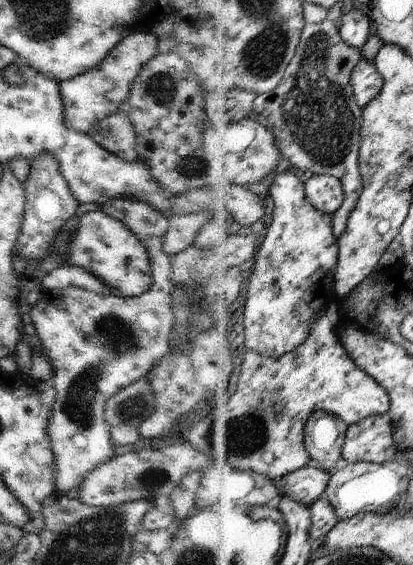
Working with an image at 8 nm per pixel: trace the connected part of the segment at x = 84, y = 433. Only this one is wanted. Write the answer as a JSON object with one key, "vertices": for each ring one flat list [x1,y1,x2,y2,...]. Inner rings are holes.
{"vertices":[[117,199,98,209,115,221,121,221,147,247,153,286,137,297,92,293,74,286,63,290,39,289,31,300,32,312,27,317,28,325,30,331,40,338,54,371,52,379,56,397,47,423,47,434,55,455,55,490,60,495,80,489,94,468,109,462,115,452,120,452,113,444,108,423,104,419,106,402,120,390,147,376,172,348,175,284,172,279,172,258,162,249,163,237,170,226,169,220,147,203,131,199]]}

